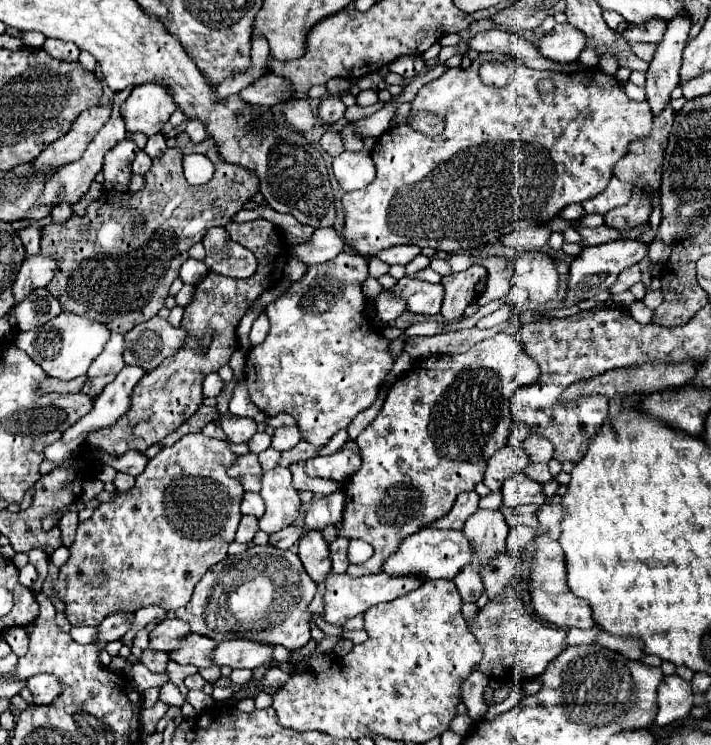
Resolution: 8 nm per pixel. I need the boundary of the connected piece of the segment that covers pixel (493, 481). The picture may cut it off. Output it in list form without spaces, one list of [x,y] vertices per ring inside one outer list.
[[[504,445],[488,461],[488,469],[484,473],[484,485],[490,491],[500,491],[502,489],[502,483],[514,471],[522,471],[528,463],[530,461],[528,461],[528,455],[524,451],[524,445],[518,445],[518,447]]]

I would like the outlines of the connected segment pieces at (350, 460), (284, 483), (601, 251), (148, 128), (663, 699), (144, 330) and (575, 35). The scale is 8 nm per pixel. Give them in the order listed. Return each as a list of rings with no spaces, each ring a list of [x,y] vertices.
[[[346,441],[342,449],[332,455],[314,457],[306,461],[306,473],[310,477],[324,477],[332,481],[346,481],[360,467],[360,453],[356,441]]]
[[[274,467],[262,477],[260,491],[266,513],[260,517],[260,529],[268,535],[292,525],[300,511],[300,495],[292,487],[292,475],[288,467]]]
[[[620,239],[604,245],[590,245],[584,247],[582,253],[572,261],[570,271],[568,271],[568,285],[566,285],[566,297],[562,299],[562,307],[576,307],[578,303],[586,301],[594,293],[608,291],[610,285],[616,281],[616,277],[626,269],[636,263],[640,263],[648,255],[648,247],[634,241],[634,239]]]
[[[144,83],[142,87],[132,89],[120,111],[128,131],[154,135],[164,127],[176,109],[178,107],[174,107],[174,101],[170,99],[170,91],[166,91],[166,87],[160,83]]]
[[[678,675],[664,677],[658,687],[658,707],[660,711],[656,715],[656,725],[670,725],[690,715],[694,707],[692,683],[680,679]]]
[[[156,315],[126,333],[124,361],[152,371],[162,359],[172,357],[178,349],[182,349],[186,339],[188,331],[182,325],[174,327],[168,319]]]
[[[556,25],[548,35],[538,41],[542,57],[556,63],[574,63],[584,47],[586,37],[582,35],[582,31],[570,25]]]

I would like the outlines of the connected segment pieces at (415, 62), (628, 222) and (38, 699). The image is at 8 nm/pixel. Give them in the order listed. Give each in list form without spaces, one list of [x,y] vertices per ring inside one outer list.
[[[398,57],[390,63],[390,71],[402,75],[404,79],[412,79],[420,71],[424,71],[424,59],[422,57]]]
[[[632,191],[630,203],[622,205],[622,207],[614,207],[614,211],[608,211],[604,215],[604,223],[614,227],[614,229],[632,229],[640,223],[648,221],[648,215],[652,211],[652,203],[646,203],[646,199],[642,199],[642,195],[638,195],[638,191]]]
[[[34,675],[30,679],[26,679],[26,687],[30,689],[30,693],[34,695],[34,703],[36,705],[48,705],[52,703],[58,693],[60,693],[60,683],[56,677],[52,675]]]

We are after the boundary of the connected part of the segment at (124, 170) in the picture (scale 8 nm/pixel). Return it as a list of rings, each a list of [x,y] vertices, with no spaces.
[[[130,139],[120,141],[114,149],[110,149],[104,157],[104,187],[110,191],[120,191],[126,193],[128,181],[132,177],[132,161],[136,157],[140,149],[136,147],[136,143],[132,143]]]

